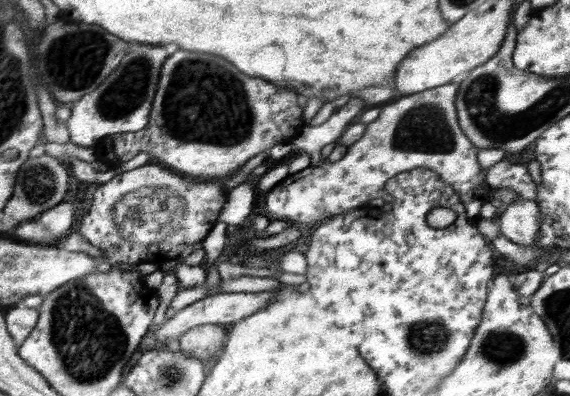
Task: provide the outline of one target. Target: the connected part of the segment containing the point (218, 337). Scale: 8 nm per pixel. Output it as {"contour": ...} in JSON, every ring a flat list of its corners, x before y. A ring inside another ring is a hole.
{"contour":[[220,324,195,326,179,339,181,351,207,364,220,349,224,348,228,333]]}

